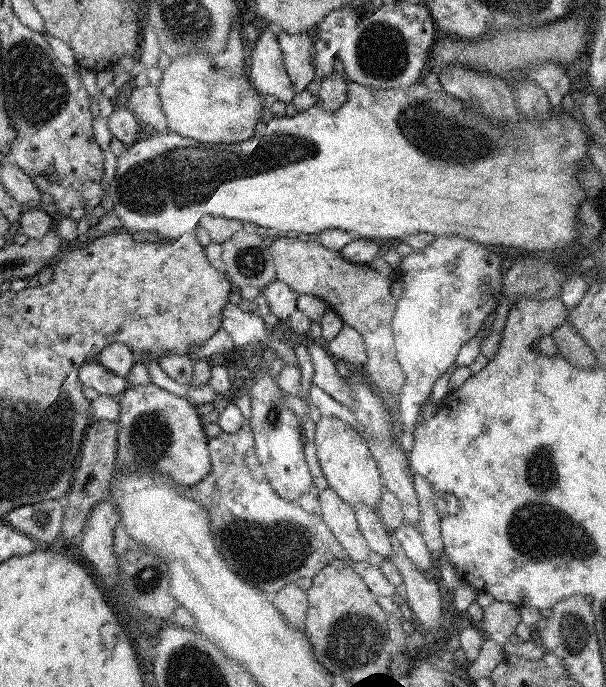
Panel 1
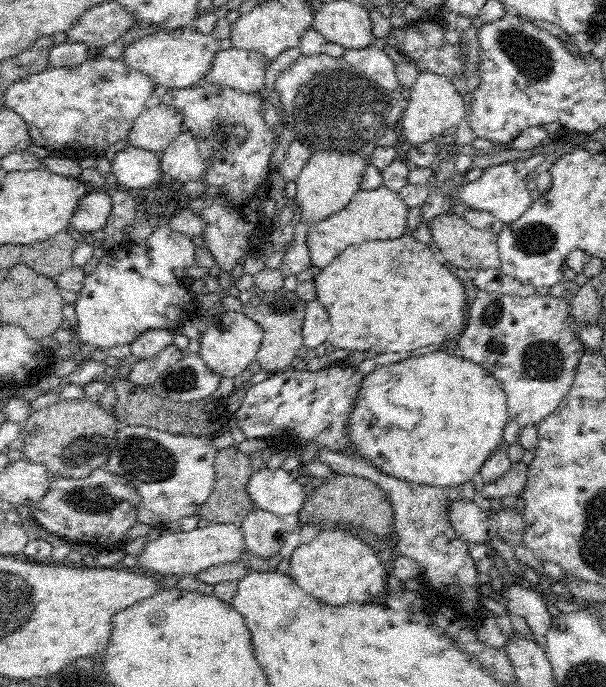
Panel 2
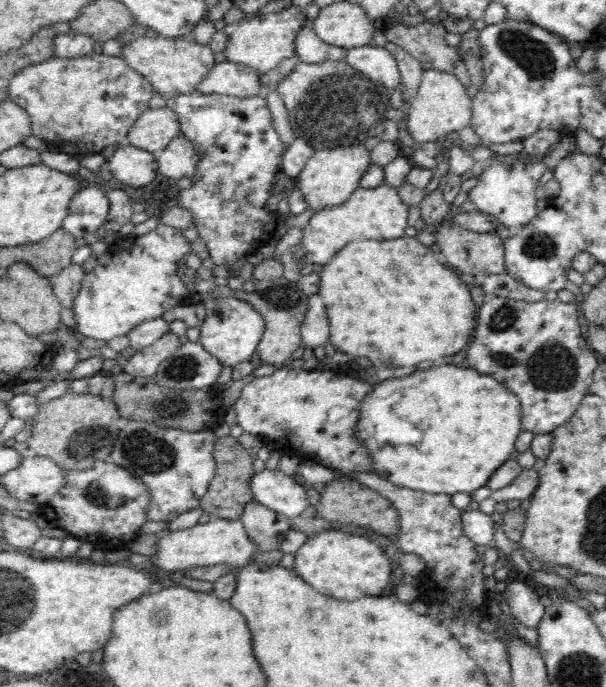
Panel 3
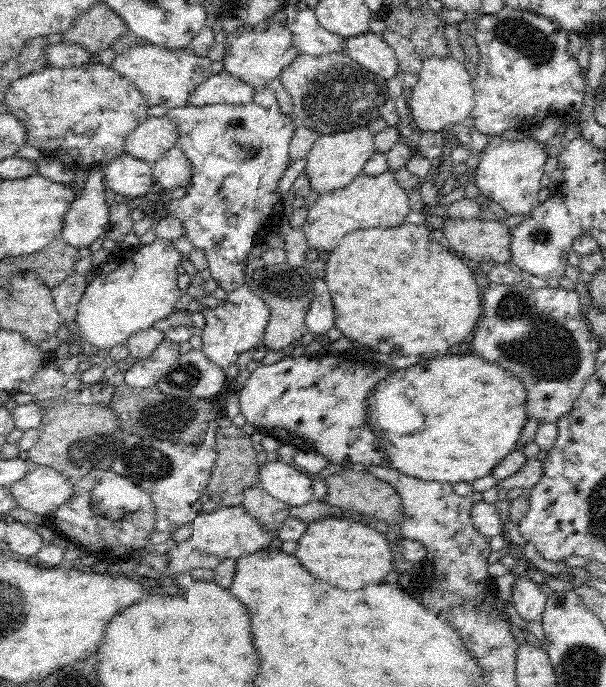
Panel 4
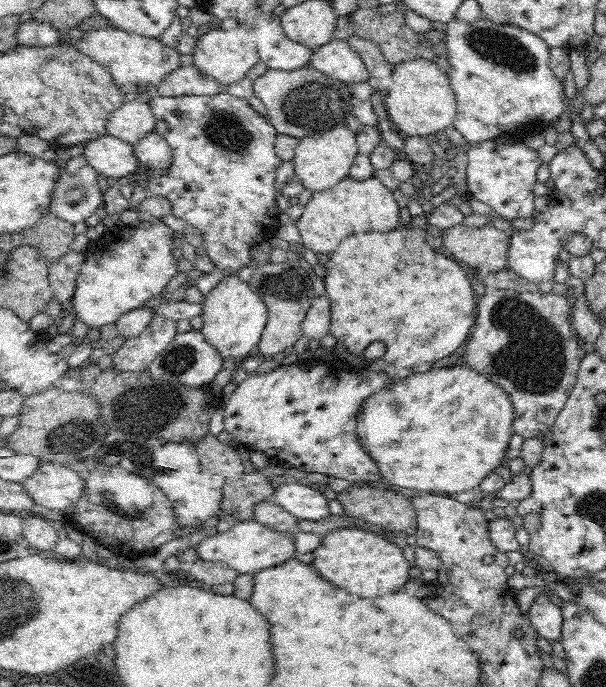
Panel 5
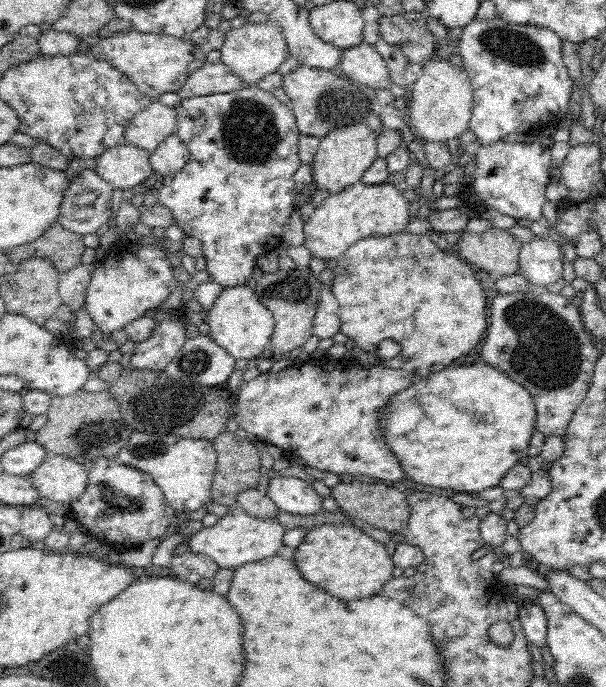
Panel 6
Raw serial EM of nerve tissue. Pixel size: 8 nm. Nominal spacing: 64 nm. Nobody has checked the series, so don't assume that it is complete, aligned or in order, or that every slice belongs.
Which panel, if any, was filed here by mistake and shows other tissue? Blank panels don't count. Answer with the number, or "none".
1

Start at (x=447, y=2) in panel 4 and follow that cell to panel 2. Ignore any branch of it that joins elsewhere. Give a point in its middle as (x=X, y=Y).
(x=469, y=0)

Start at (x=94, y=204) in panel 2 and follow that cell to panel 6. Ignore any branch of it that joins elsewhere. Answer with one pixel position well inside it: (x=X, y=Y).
(x=85, y=221)

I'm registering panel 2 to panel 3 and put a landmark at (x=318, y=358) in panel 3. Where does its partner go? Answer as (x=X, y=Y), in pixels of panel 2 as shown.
(x=323, y=354)

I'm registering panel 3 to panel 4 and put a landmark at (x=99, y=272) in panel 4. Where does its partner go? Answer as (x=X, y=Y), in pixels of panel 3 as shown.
(x=100, y=261)

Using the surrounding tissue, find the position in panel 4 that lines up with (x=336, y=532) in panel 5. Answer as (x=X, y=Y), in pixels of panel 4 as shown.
(x=322, y=519)

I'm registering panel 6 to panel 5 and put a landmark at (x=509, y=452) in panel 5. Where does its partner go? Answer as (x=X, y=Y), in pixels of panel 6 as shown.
(x=526, y=448)

